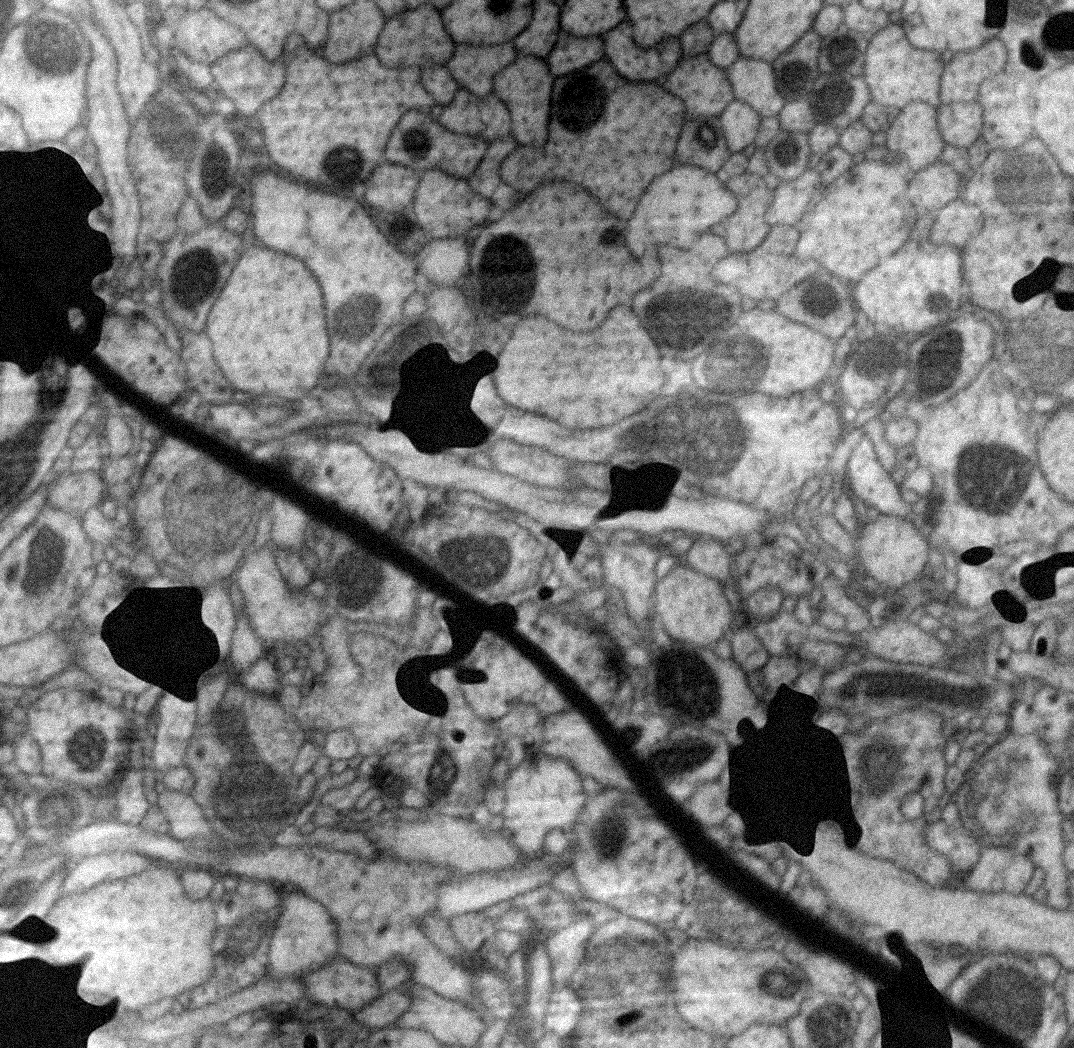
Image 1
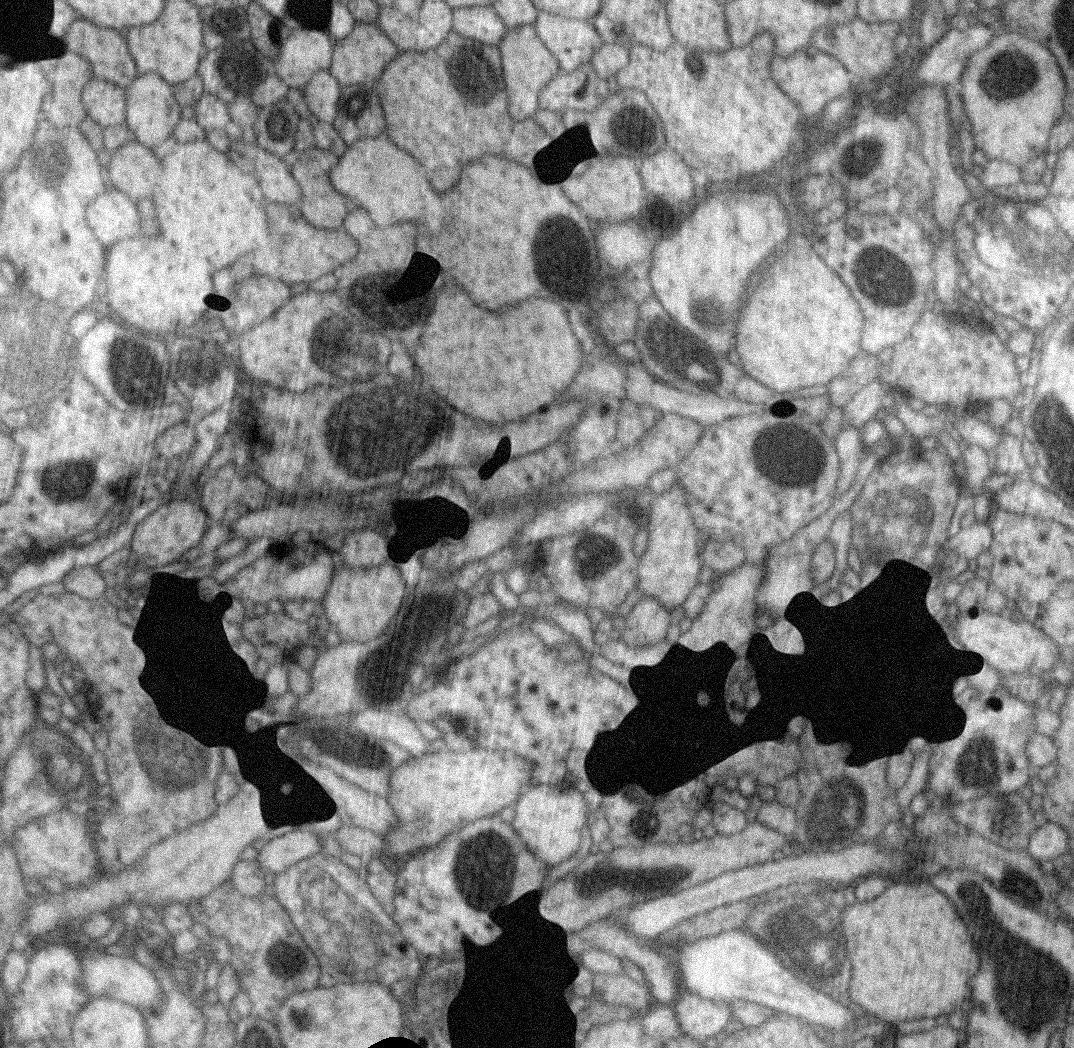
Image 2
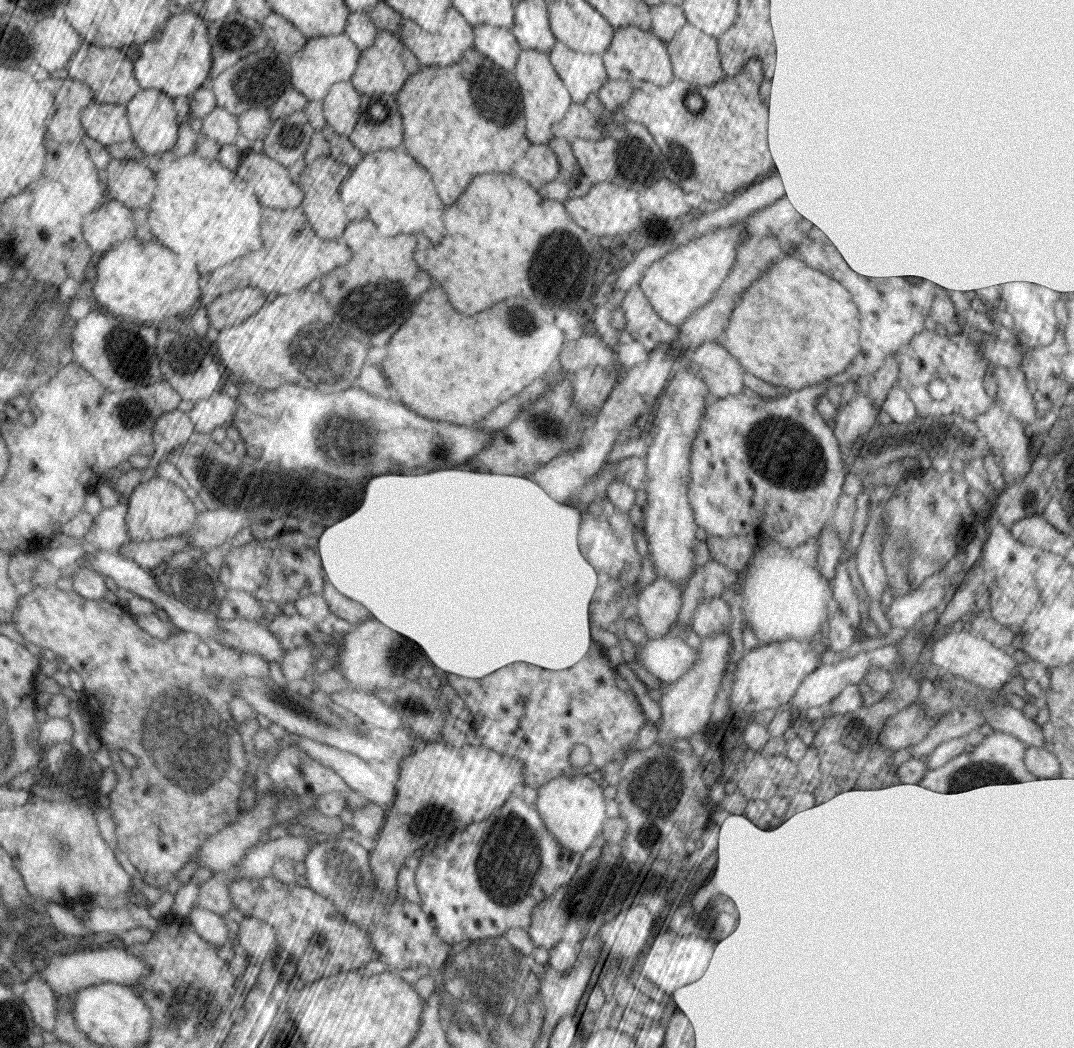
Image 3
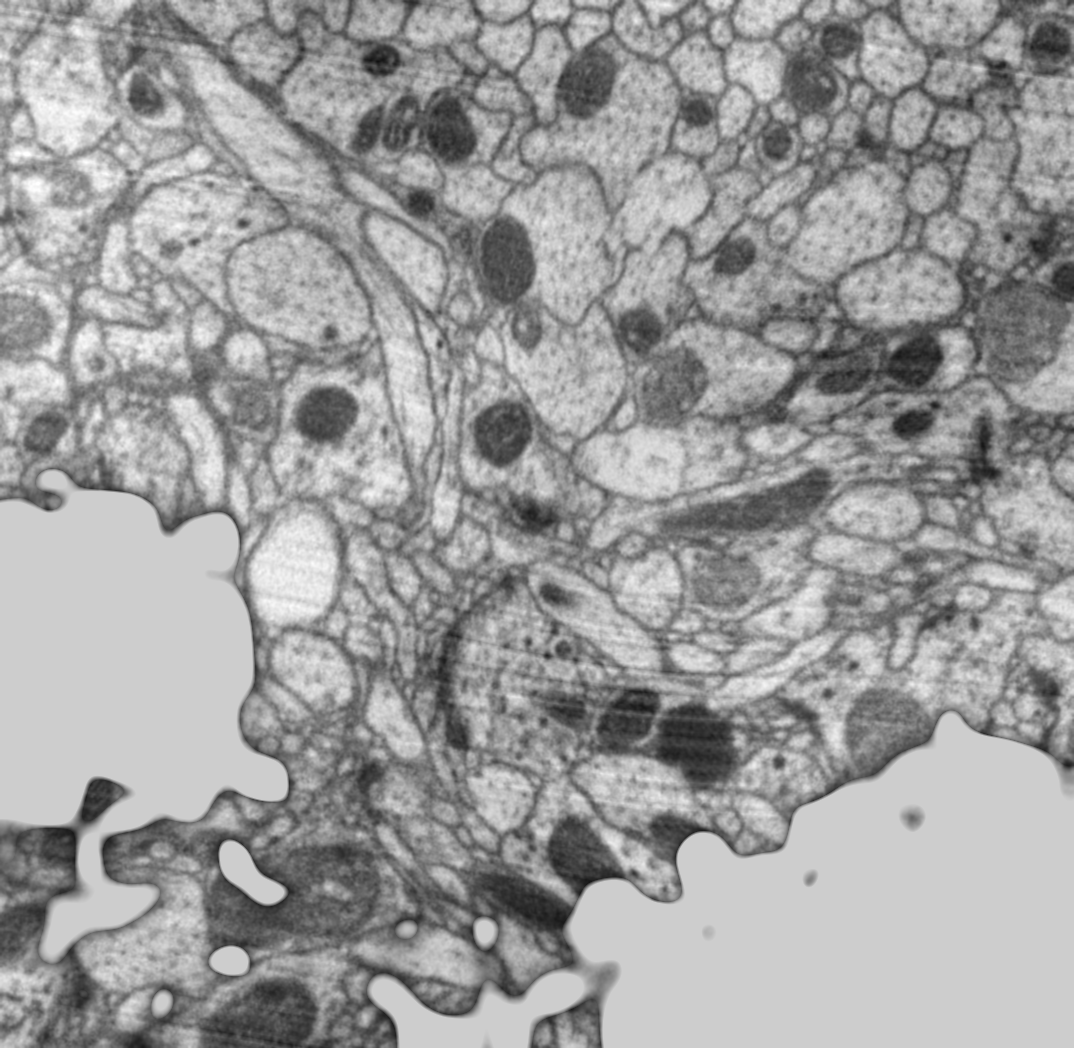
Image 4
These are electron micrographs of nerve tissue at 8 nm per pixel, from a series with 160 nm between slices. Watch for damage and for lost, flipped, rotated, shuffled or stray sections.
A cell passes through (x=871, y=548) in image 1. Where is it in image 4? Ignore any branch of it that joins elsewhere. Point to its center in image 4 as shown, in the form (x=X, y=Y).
(x=883, y=511)

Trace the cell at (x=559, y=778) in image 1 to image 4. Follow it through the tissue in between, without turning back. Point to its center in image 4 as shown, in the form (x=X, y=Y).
(x=500, y=794)

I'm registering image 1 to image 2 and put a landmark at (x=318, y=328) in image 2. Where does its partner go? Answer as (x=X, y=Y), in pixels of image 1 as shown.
(x=756, y=344)

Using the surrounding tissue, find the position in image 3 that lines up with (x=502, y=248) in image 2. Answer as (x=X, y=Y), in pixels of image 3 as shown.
(x=498, y=258)

